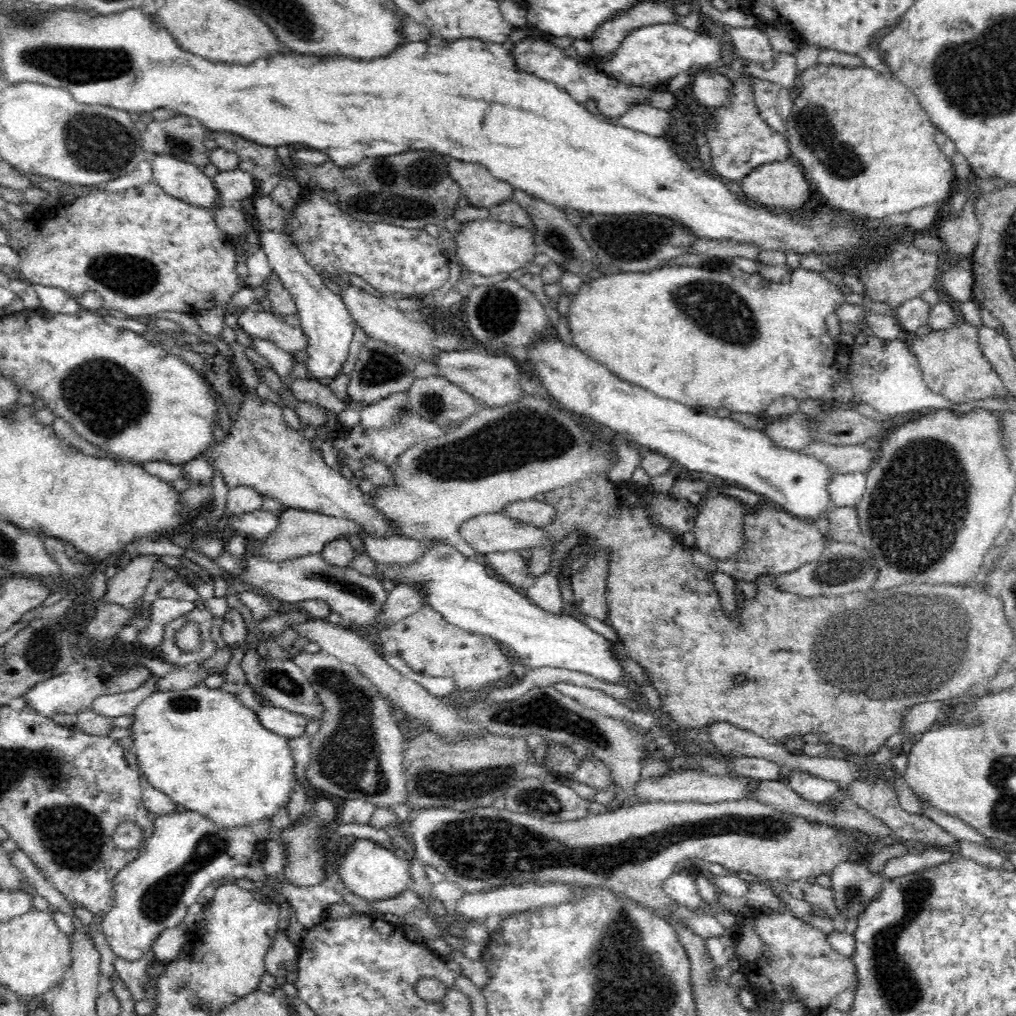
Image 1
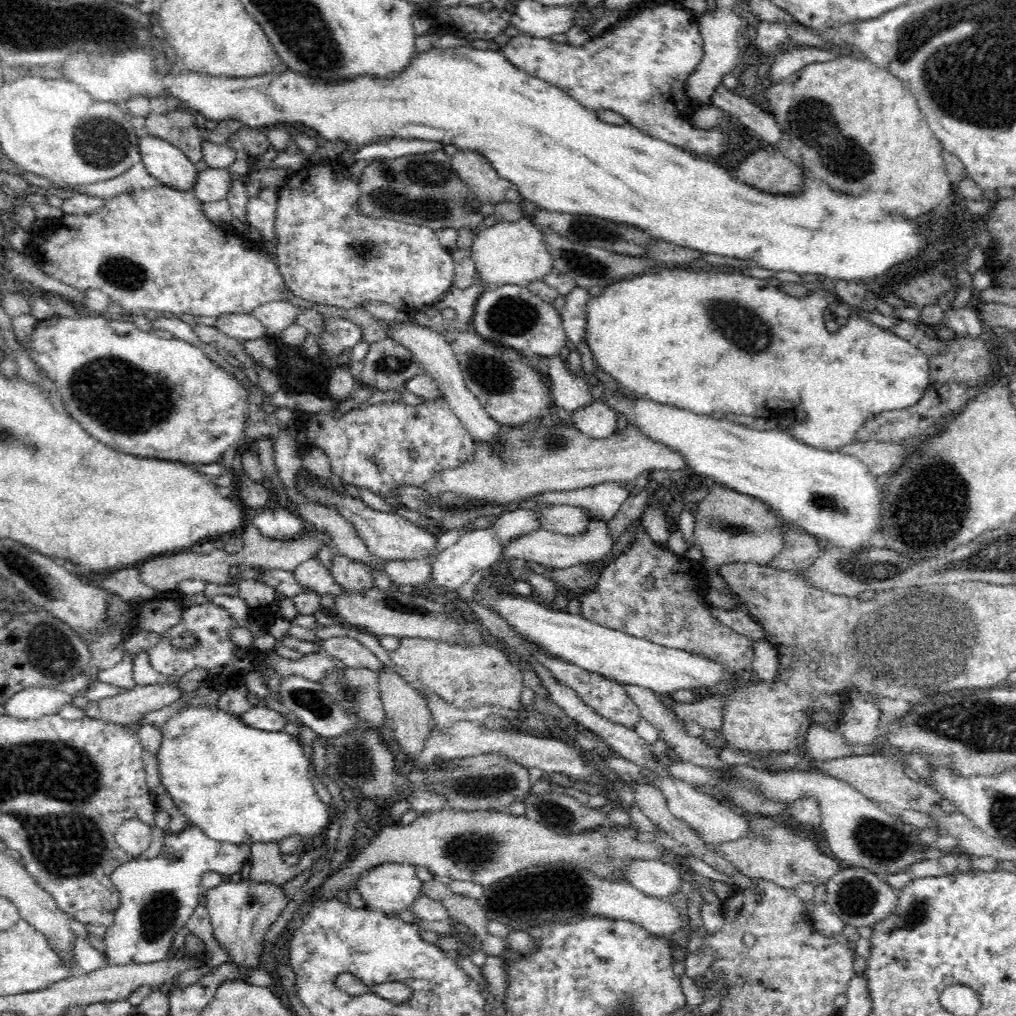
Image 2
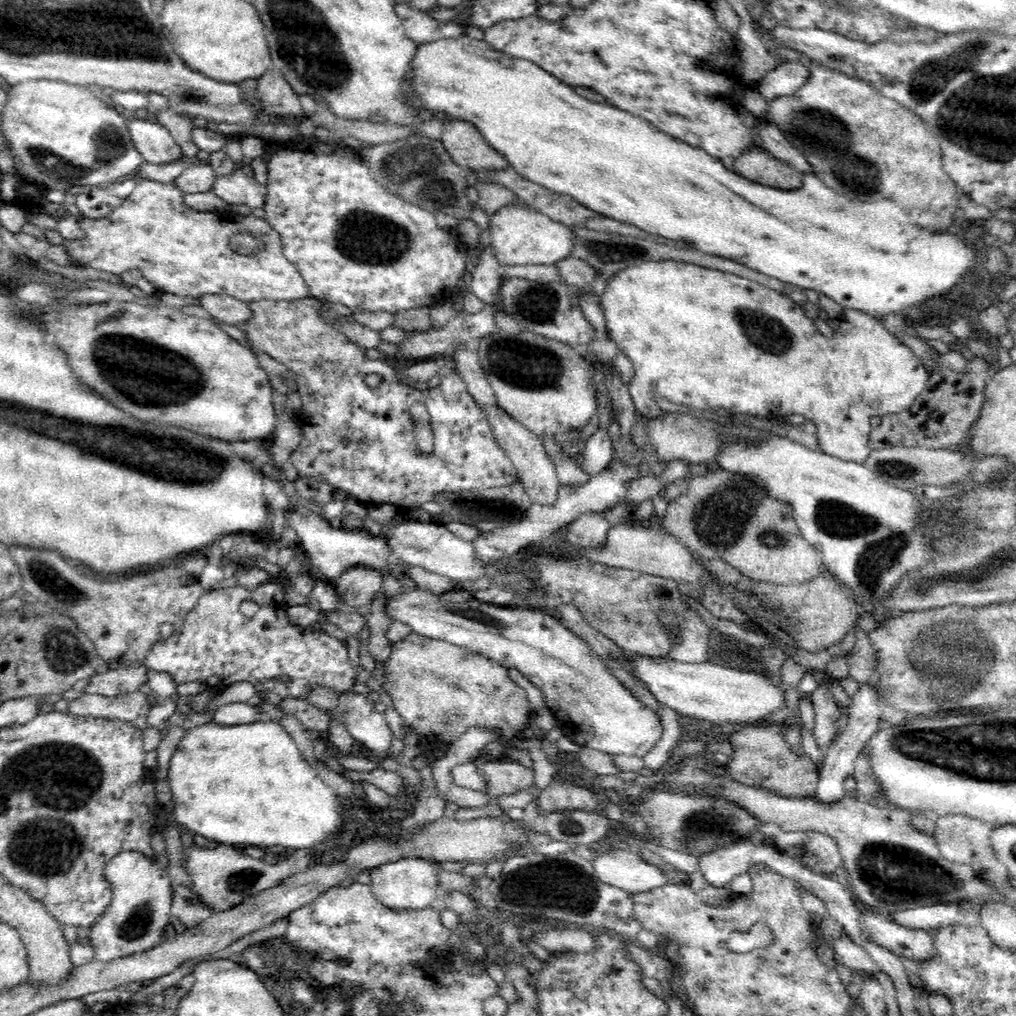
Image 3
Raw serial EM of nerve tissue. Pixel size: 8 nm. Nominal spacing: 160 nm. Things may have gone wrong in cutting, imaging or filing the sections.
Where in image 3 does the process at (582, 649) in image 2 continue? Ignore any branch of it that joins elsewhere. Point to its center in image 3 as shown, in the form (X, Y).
(709, 692)

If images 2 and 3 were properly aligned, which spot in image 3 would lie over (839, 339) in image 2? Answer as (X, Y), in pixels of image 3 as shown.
(837, 341)

